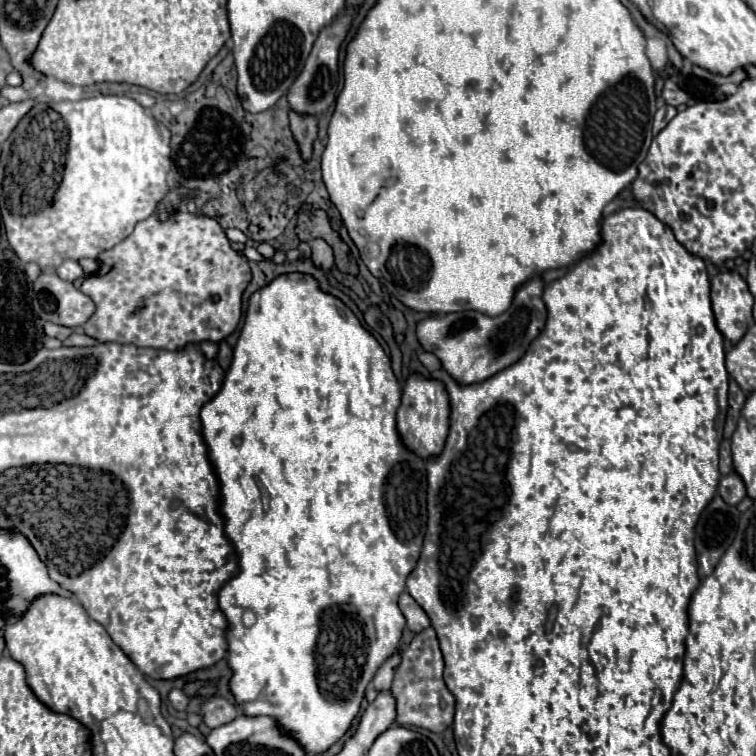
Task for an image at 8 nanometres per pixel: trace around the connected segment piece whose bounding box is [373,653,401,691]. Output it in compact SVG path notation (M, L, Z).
M395 653L393 657L389 657L381 669L377 671L377 675L373 677L373 685L377 691L385 691L391 687L391 681L393 681L393 675L395 675L395 669L399 667L399 661L401 661L401 653Z

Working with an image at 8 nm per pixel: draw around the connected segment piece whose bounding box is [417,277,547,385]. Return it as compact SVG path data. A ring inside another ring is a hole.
M539 277L527 281L519 287L513 305L497 315L489 317L477 311L463 313L447 313L439 317L427 317L417 323L417 339L425 351L433 351L433 355L441 361L443 369L459 383L459 385L475 385L481 383L495 373L515 365L531 341L543 331L547 309L541 299L543 281Z

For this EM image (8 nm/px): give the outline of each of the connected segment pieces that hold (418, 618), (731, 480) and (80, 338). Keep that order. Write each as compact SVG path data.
M403 591L401 597L399 597L399 609L403 611L403 615L407 619L407 627L413 633L419 633L419 631L423 631L423 629L429 627L427 613L417 605L417 601L407 591Z
M729 473L719 483L719 495L727 505L737 505L745 497L745 485L737 473Z
M74 332L63 341L63 345L67 347L88 347L96 344L97 341L95 339L81 332Z

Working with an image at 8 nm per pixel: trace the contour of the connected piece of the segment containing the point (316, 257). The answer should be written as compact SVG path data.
M315 239L311 243L311 249L313 249L313 255L311 255L313 265L323 271L331 271L331 267L335 265L335 257L333 257L331 247L323 239Z

